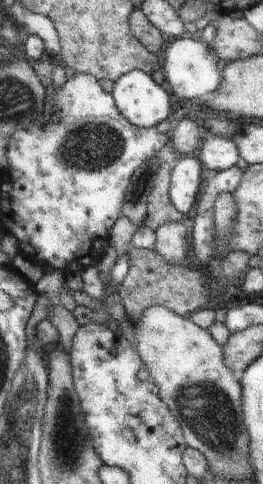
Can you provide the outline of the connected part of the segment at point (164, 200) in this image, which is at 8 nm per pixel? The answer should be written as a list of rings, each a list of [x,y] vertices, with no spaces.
[[[163,162],[160,165],[156,172],[154,187],[150,191],[150,196],[146,198],[146,217],[141,226],[148,226],[154,232],[168,223],[176,221],[182,224],[189,223],[187,216],[178,212],[170,200],[172,169],[172,163]]]

